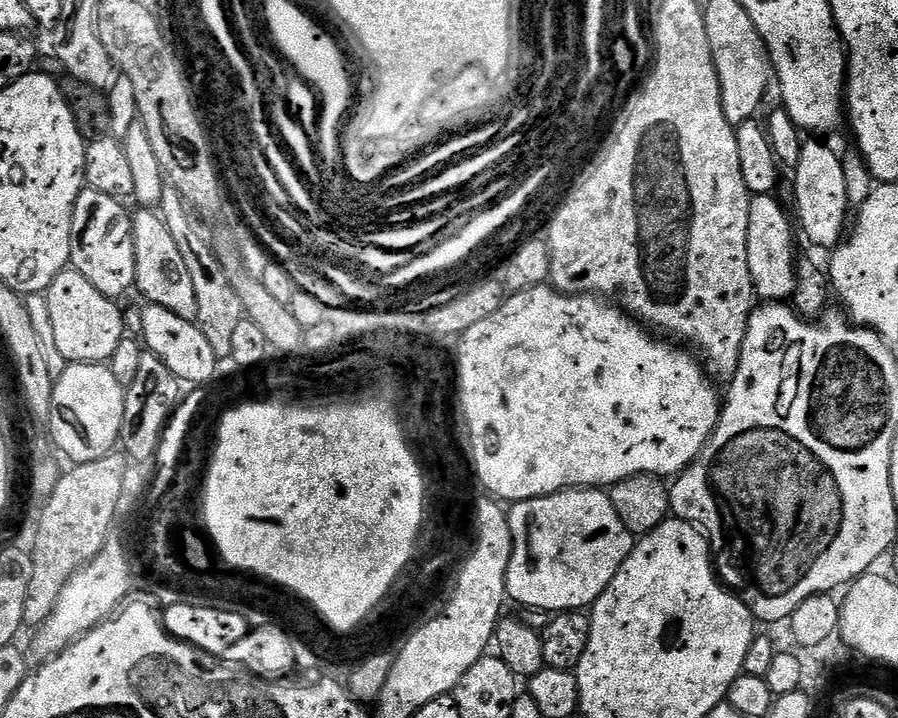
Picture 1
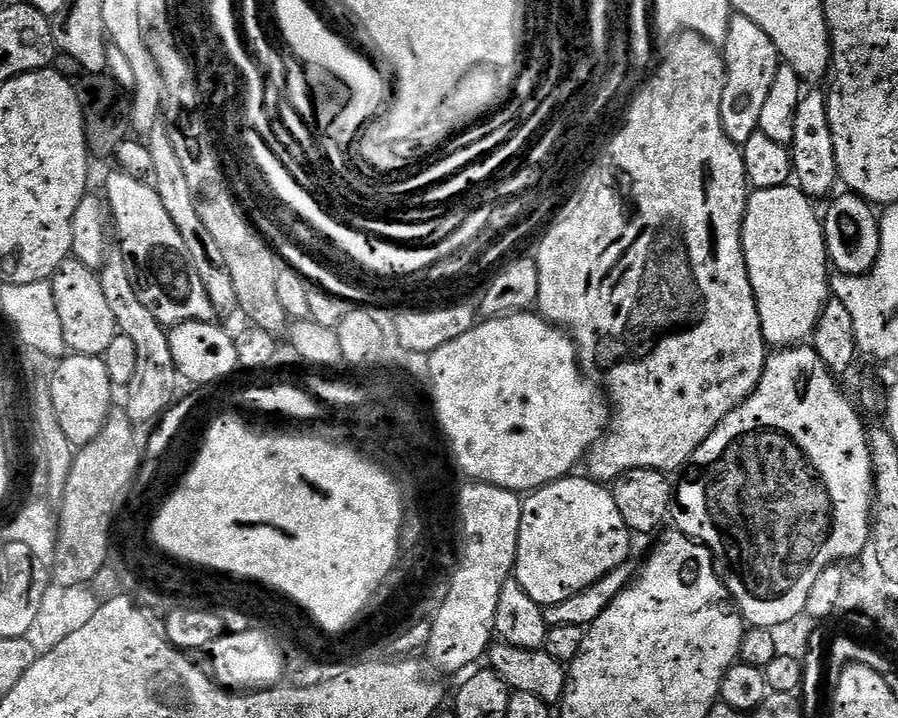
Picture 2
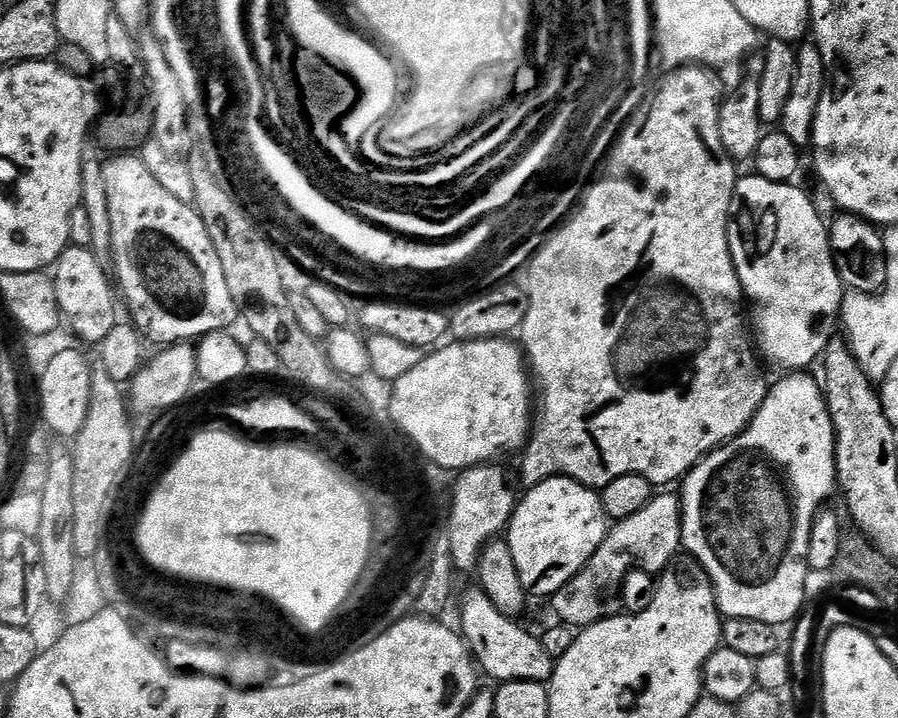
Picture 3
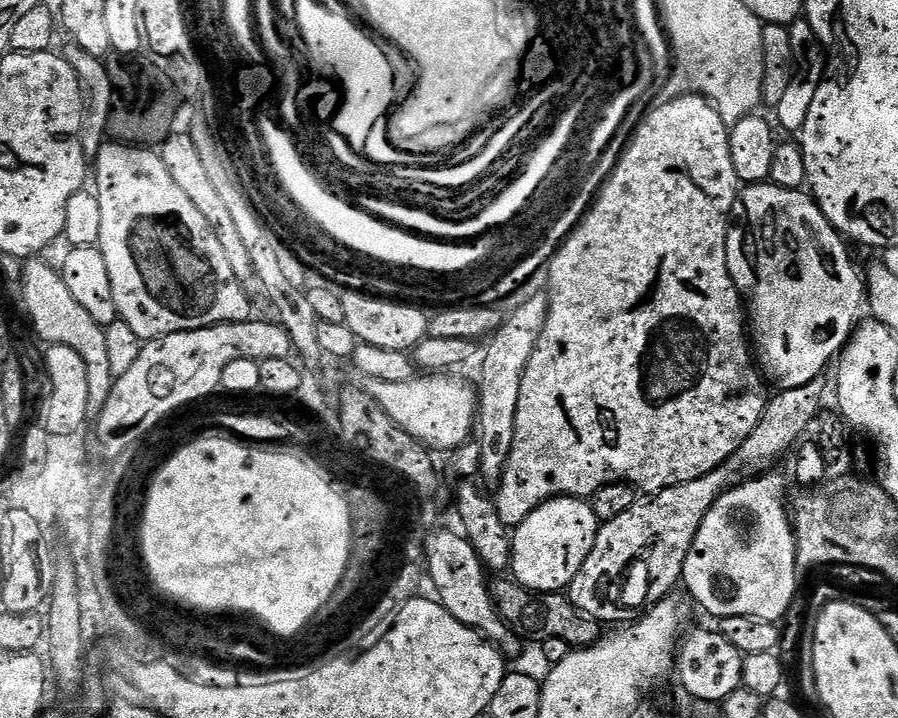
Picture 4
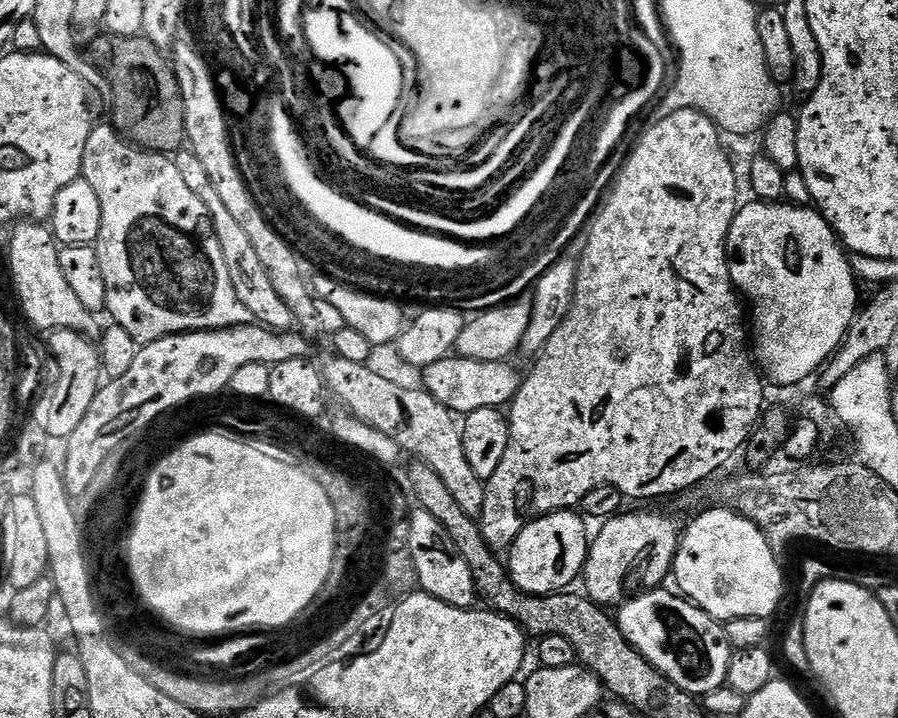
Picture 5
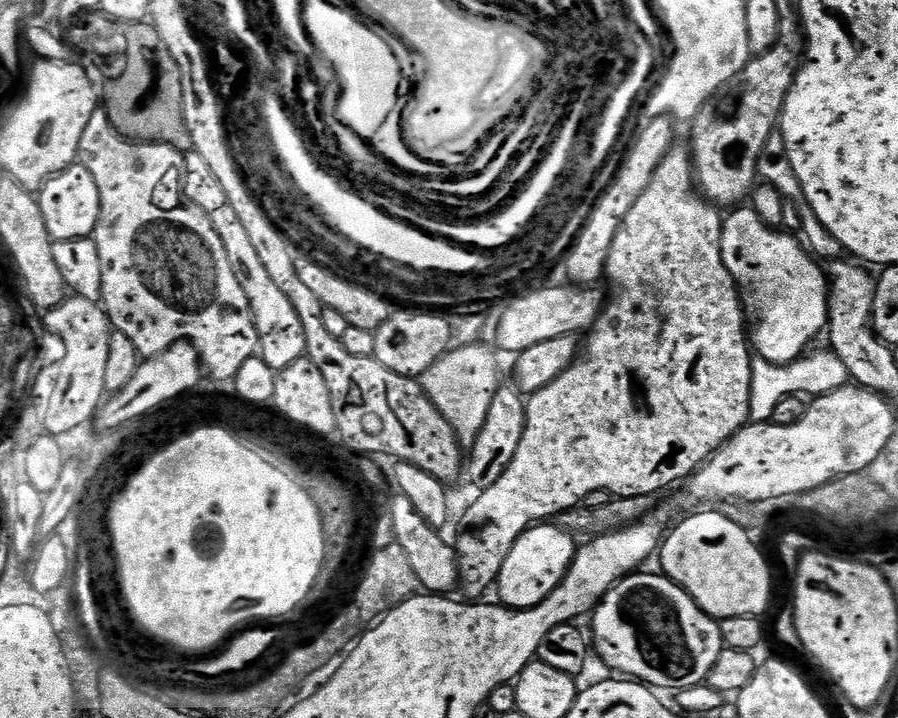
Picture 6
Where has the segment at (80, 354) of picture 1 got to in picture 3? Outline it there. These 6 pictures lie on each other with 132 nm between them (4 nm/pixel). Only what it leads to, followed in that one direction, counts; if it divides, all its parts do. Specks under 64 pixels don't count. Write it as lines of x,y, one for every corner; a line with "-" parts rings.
69,246
56,259
51,279
54,290
57,291
57,306
60,308
63,323
85,345
99,346
102,338
106,338
106,334
110,334
110,330
114,330
118,323
118,296
105,261
99,260
92,253
91,247

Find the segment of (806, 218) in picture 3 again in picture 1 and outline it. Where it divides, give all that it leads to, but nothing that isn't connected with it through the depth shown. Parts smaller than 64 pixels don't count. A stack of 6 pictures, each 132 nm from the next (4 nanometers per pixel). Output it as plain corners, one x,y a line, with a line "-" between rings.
753,195
750,206
750,230
748,231
748,261
750,278
756,295
764,302
784,302
796,289
796,236
794,220
775,195

